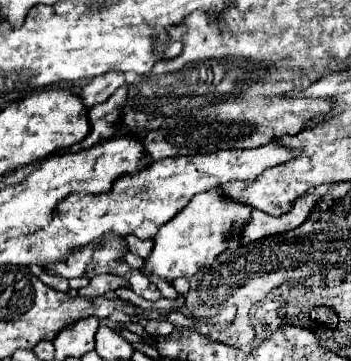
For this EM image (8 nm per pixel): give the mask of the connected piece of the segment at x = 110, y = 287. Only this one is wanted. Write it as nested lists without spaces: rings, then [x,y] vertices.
[[[99,275],[99,277],[93,277],[91,283],[79,291],[79,295],[85,295],[87,297],[99,297],[99,295],[105,295],[107,291],[117,291],[119,287],[129,287],[129,281],[125,277],[115,277],[115,275]]]

